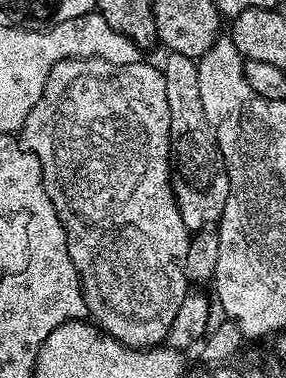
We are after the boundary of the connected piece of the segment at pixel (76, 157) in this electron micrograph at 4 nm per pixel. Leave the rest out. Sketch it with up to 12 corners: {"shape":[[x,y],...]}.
{"shape":[[62,58],[25,116],[88,315],[166,343],[193,234],[162,69]]}

